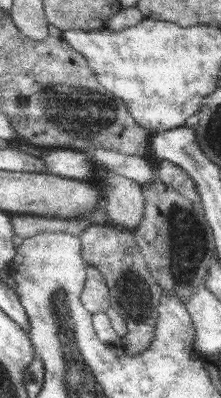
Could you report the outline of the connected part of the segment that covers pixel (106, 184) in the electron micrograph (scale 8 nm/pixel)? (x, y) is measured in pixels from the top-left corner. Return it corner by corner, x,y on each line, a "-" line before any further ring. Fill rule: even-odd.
100,170
99,187
105,195
104,206
109,214
109,226
135,231
143,219
145,196
141,185
116,173

